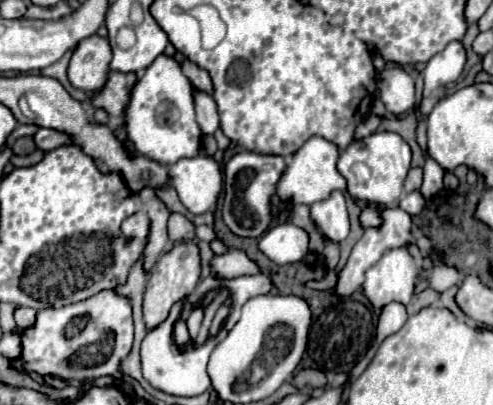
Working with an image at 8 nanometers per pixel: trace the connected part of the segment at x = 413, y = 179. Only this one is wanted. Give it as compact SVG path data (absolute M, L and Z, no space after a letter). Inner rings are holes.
M411 168L411 172L407 174L407 180L405 180L405 192L419 190L421 182L423 182L423 170L421 168Z

